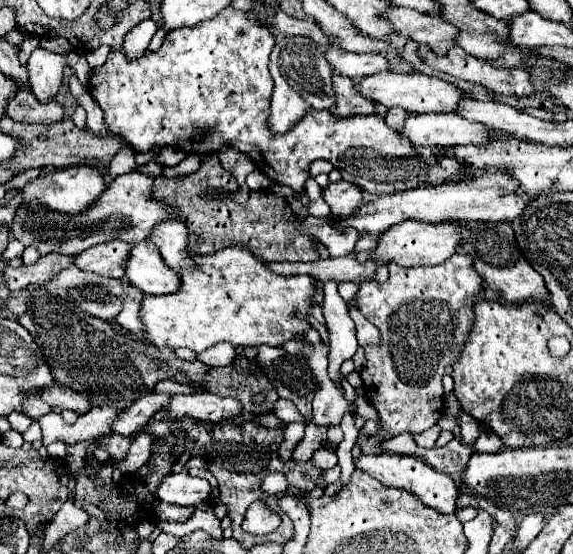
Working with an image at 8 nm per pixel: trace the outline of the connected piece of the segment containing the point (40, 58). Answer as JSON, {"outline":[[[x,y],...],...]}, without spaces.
{"outline":[[[39,47],[31,53],[27,61],[27,69],[29,69],[29,81],[35,97],[41,103],[51,101],[61,87],[65,57]]]}

